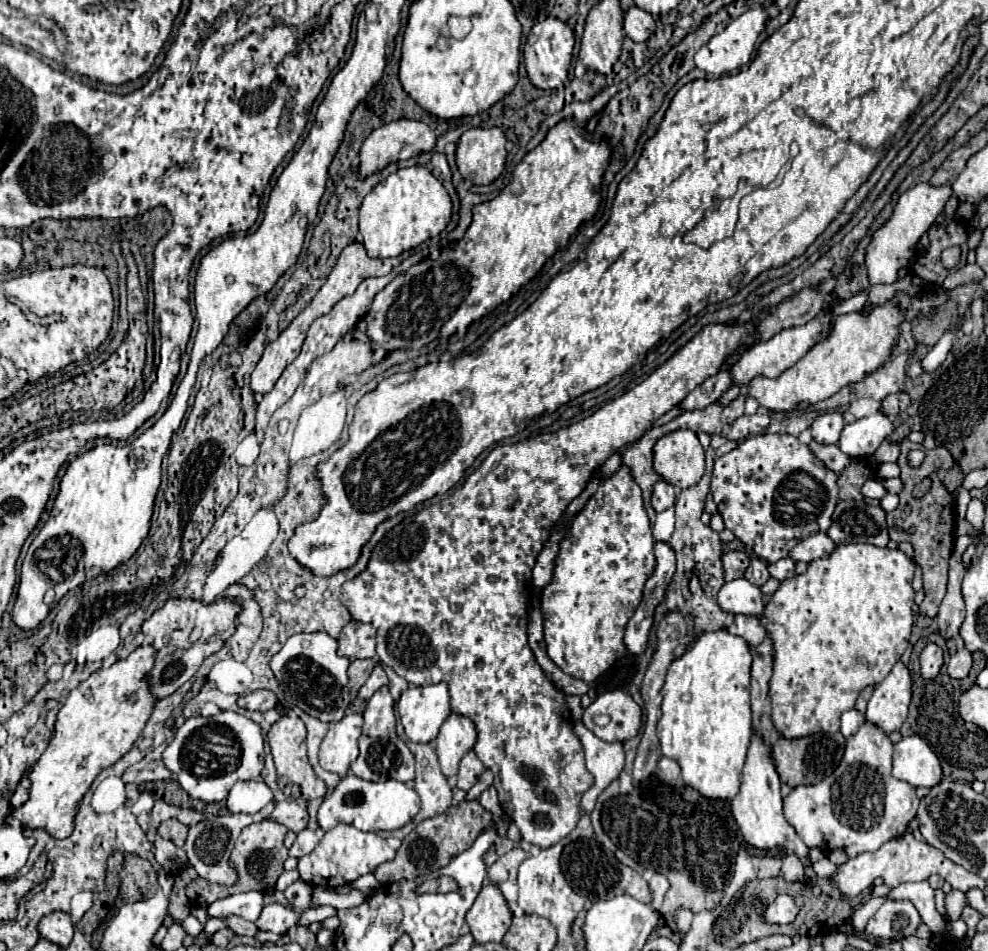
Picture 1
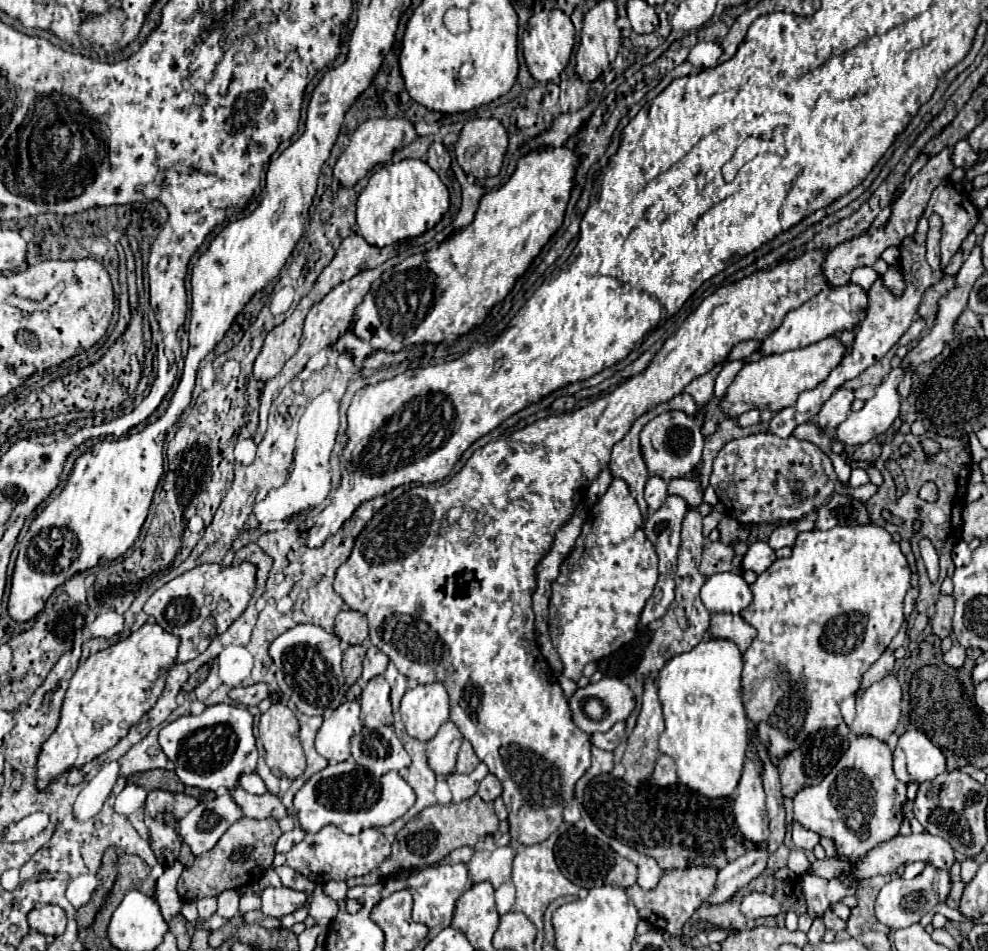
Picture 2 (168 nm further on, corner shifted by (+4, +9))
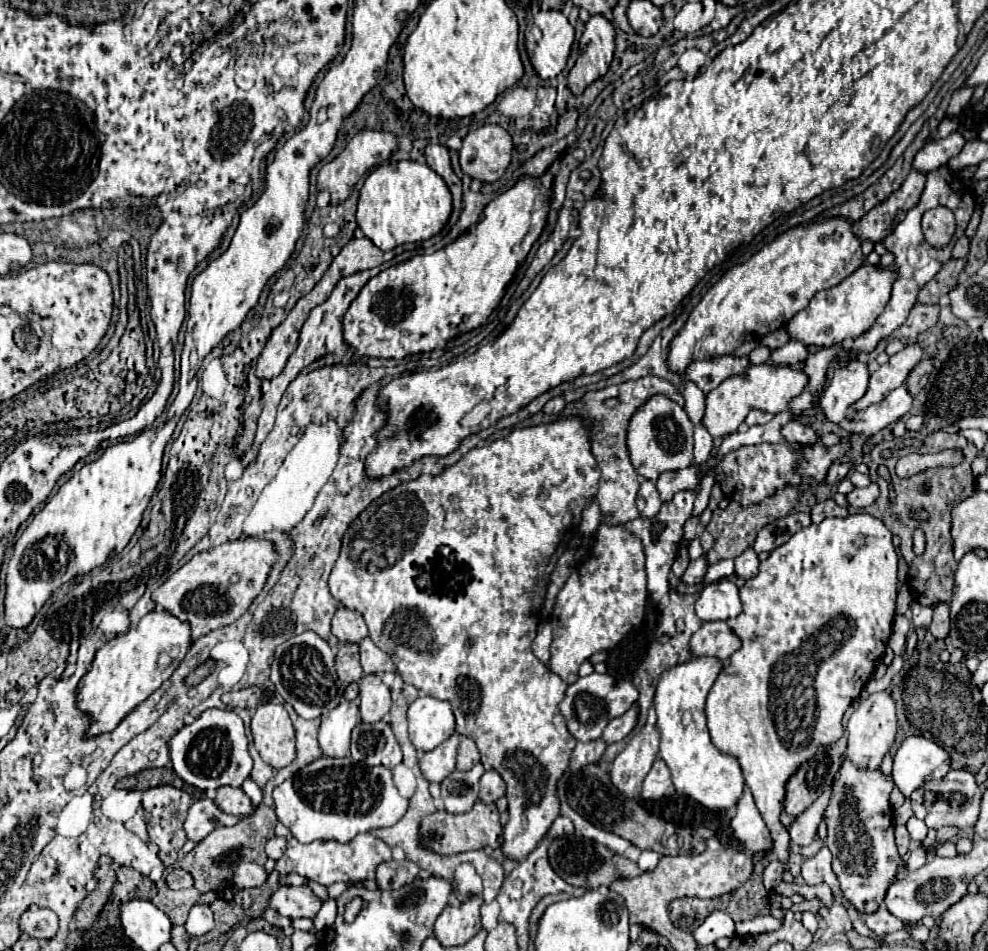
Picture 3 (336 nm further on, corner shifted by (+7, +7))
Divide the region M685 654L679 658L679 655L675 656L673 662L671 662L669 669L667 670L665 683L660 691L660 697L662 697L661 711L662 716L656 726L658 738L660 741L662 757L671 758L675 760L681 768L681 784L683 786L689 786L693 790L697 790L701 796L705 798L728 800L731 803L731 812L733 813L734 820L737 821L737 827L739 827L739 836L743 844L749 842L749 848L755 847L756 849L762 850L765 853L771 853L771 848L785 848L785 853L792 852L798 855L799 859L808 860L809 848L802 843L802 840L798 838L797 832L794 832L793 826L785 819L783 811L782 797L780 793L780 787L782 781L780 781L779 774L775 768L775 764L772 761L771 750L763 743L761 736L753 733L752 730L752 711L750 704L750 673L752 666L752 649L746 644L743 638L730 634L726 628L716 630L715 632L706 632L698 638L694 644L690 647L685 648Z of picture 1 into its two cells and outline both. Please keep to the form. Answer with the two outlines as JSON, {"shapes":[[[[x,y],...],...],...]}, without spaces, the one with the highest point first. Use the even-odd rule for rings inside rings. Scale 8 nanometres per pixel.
{"shapes":[[[[721,628],[702,634],[683,651],[687,652],[681,658],[675,656],[671,662],[660,691],[662,716],[656,730],[662,757],[671,758],[679,764],[683,786],[697,790],[705,798],[731,801],[740,790],[743,765],[754,735],[750,704],[752,649],[743,638]]],[[[754,734],[743,765],[740,790],[730,801],[732,816],[737,821],[743,844],[749,842],[749,848],[755,847],[765,853],[773,852],[771,848],[785,848],[783,852],[792,852],[799,859],[808,860],[809,848],[802,843],[793,826],[785,819],[780,793],[782,783],[772,761],[770,748],[765,746],[761,736]]]]}

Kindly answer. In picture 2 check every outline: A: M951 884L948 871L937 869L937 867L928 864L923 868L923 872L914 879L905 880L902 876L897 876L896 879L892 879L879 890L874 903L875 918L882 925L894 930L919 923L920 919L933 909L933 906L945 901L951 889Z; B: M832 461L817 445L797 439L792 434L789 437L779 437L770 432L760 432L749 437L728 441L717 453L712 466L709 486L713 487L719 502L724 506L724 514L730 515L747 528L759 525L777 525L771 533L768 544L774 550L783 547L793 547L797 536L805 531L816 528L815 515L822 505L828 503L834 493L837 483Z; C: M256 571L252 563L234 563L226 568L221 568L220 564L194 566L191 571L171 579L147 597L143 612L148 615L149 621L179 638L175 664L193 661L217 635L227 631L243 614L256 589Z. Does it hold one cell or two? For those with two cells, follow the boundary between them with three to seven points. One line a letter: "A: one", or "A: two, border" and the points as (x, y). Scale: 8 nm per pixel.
A: one
B: two, border (812, 517), (802, 517), (777, 526)
C: one

